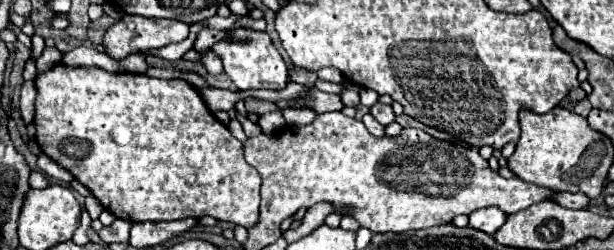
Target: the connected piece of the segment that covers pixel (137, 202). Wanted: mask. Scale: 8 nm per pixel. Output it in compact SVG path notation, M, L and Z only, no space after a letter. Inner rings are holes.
M56 64L44 74L36 76L36 142L44 154L48 154L54 162L58 162L62 168L70 170L76 180L80 180L98 200L100 204L110 210L116 218L128 220L128 222L162 222L162 220L180 220L180 218L202 218L202 216L214 216L218 220L228 220L234 224L240 224L244 228L254 228L258 224L258 206L260 206L260 174L244 160L244 146L240 140L232 136L228 126L224 126L216 116L206 108L206 102L202 100L200 92L188 84L186 80L174 78L174 80L162 80L152 78L146 74L130 74L130 72L106 72L102 68L70 68L64 64Z

